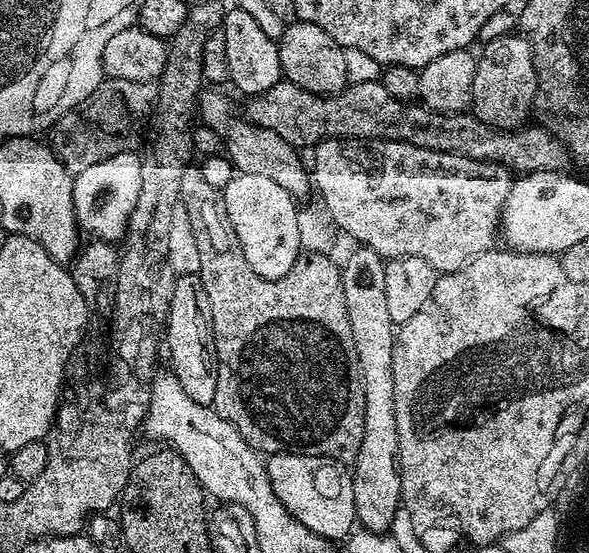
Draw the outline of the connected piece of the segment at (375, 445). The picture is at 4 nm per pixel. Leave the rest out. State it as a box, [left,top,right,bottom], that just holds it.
[341,247,402,534]

